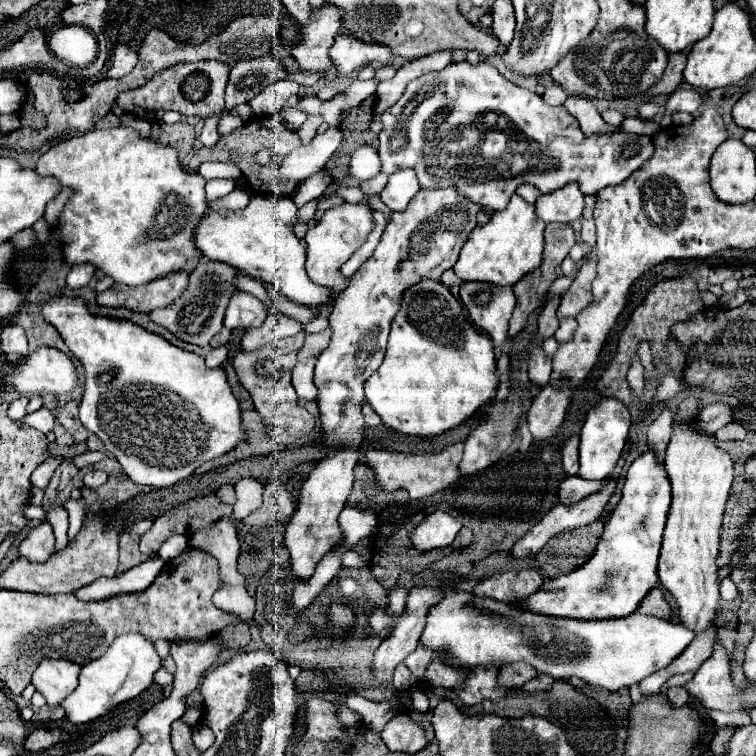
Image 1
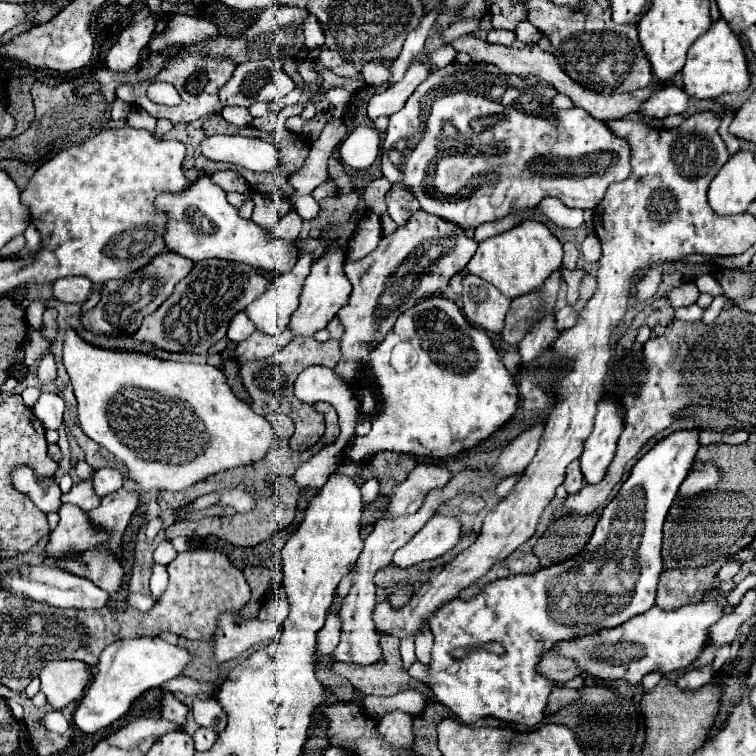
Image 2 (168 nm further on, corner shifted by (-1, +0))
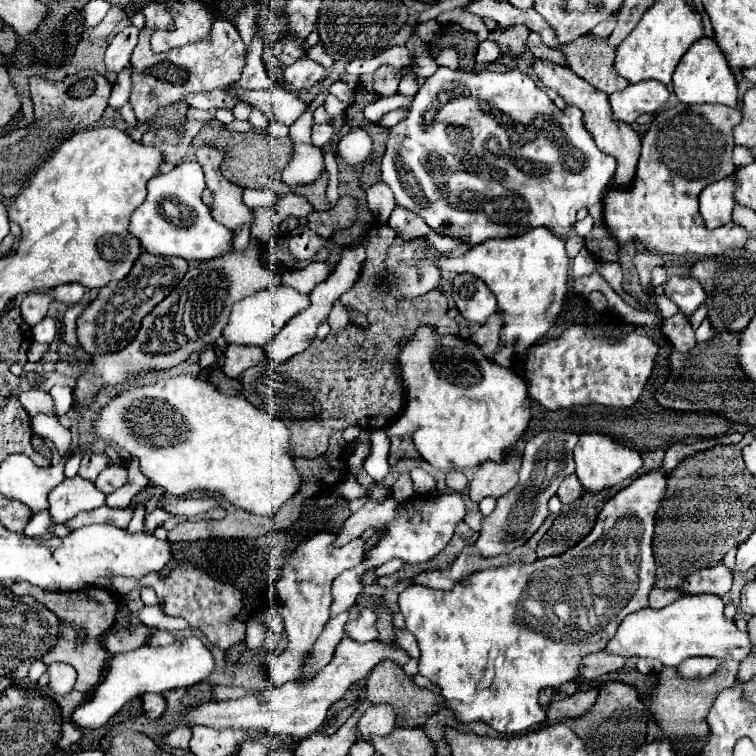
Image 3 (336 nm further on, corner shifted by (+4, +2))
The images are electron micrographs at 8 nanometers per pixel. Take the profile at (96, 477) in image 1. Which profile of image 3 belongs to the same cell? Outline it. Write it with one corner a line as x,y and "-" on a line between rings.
106,466
96,480
96,488
102,490
104,494
110,494
110,492
118,490
120,486
124,486
124,482
126,482
124,466

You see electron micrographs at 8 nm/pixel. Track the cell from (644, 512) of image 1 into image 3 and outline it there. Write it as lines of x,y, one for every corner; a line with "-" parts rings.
658,470
640,476
638,480
634,480
628,488
622,488
614,498
610,498
602,512
598,514
596,526
594,530
580,540
576,546
572,546
572,550
566,550
560,556
548,556
542,560
536,560
532,564
508,564
508,566
498,566
498,568
488,568
488,570
480,570
476,574
470,574
468,578
460,580
452,590
434,590
434,588
426,588
420,584
412,584
408,586
400,596
398,596
398,606
404,614
404,622
406,628
416,636
418,640
418,648
420,648
420,660
418,660
418,668
420,674
426,676
430,682
434,682
436,686
440,686
440,694
446,698
446,708
450,708
456,718
460,722
486,722
492,728
504,732
504,734
516,734
516,732
524,732
534,724
540,724
546,720
546,712
544,708
538,704
538,692
546,686
560,686
566,682
576,682
578,680
578,668
582,664
582,658
594,652
604,650
604,646
608,644
608,640
616,634
618,626
622,624
622,620
648,606
648,594
654,586
654,570
656,570
656,562
654,562
654,554
652,554
652,536
654,536
654,516
658,510
658,504
664,496
666,490
666,480
668,476
664,476

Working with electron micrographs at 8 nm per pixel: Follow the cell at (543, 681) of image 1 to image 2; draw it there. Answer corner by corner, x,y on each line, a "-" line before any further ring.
555,684
551,688
549,700
547,700
547,712
557,712
561,706
565,706
565,704
569,704
573,700
577,700
577,690
571,690
571,688

